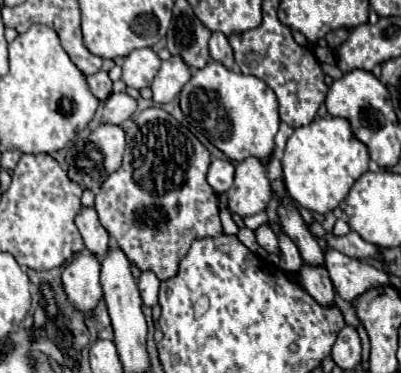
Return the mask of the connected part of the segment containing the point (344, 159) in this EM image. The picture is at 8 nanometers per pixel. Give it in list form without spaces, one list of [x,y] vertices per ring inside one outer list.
[[[314,118],[308,126],[300,126],[286,142],[282,156],[282,176],[288,194],[312,212],[332,212],[346,198],[352,184],[368,170],[368,148],[362,144],[344,118]]]

